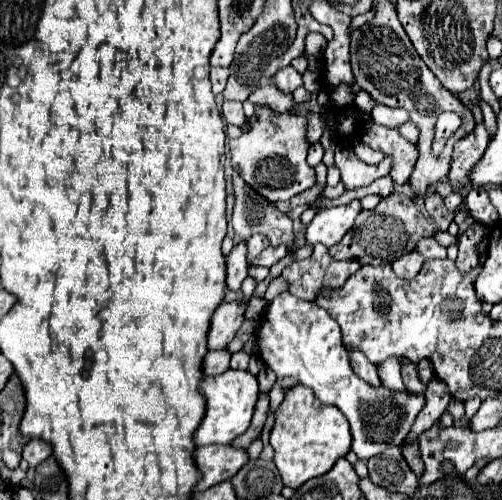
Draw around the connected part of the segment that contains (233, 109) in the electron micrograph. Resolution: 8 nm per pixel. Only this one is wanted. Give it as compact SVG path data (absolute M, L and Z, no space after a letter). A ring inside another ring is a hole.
M224 100L222 104L222 118L230 124L236 124L236 126L242 126L246 122L246 116L244 116L244 110L242 110L242 102L228 102Z

